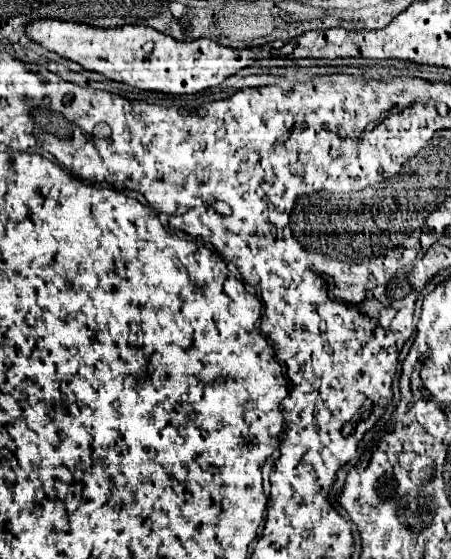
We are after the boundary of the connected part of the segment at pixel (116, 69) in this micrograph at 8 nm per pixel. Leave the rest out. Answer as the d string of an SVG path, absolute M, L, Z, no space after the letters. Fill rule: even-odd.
M36 20L26 26L28 36L58 56L72 60L84 70L104 74L108 80L124 82L146 92L162 94L196 94L216 88L238 68L228 68L228 48L214 44L208 38L194 42L178 42L148 26L120 26L120 28L94 28L88 24Z

